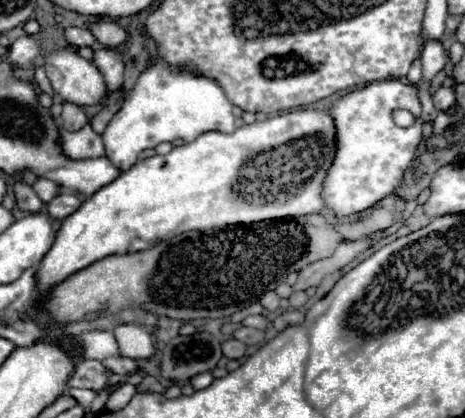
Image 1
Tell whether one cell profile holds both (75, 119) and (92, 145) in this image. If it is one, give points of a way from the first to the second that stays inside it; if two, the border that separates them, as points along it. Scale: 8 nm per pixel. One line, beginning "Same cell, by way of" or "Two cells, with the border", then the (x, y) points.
Two cells, with the border (61, 127), (65, 128), (66, 130), (69, 130), (70, 132), (78, 132), (78, 130), (82, 130), (82, 128), (84, 128), (86, 124), (90, 123)

